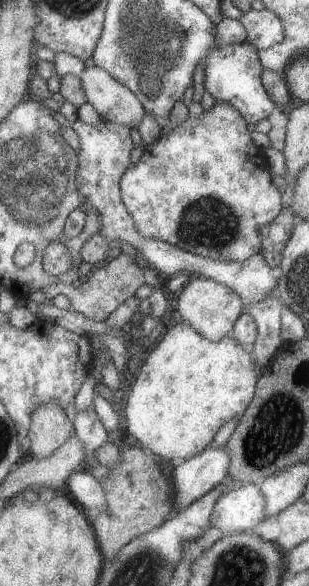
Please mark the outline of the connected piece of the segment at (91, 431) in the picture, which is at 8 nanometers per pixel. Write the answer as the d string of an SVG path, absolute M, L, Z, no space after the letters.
M86 410L86 412L77 412L73 424L78 440L84 444L84 454L86 454L86 461L79 469L88 470L88 463L91 458L94 458L94 452L102 444L111 441L113 438L104 428L102 422L100 422L96 411Z

